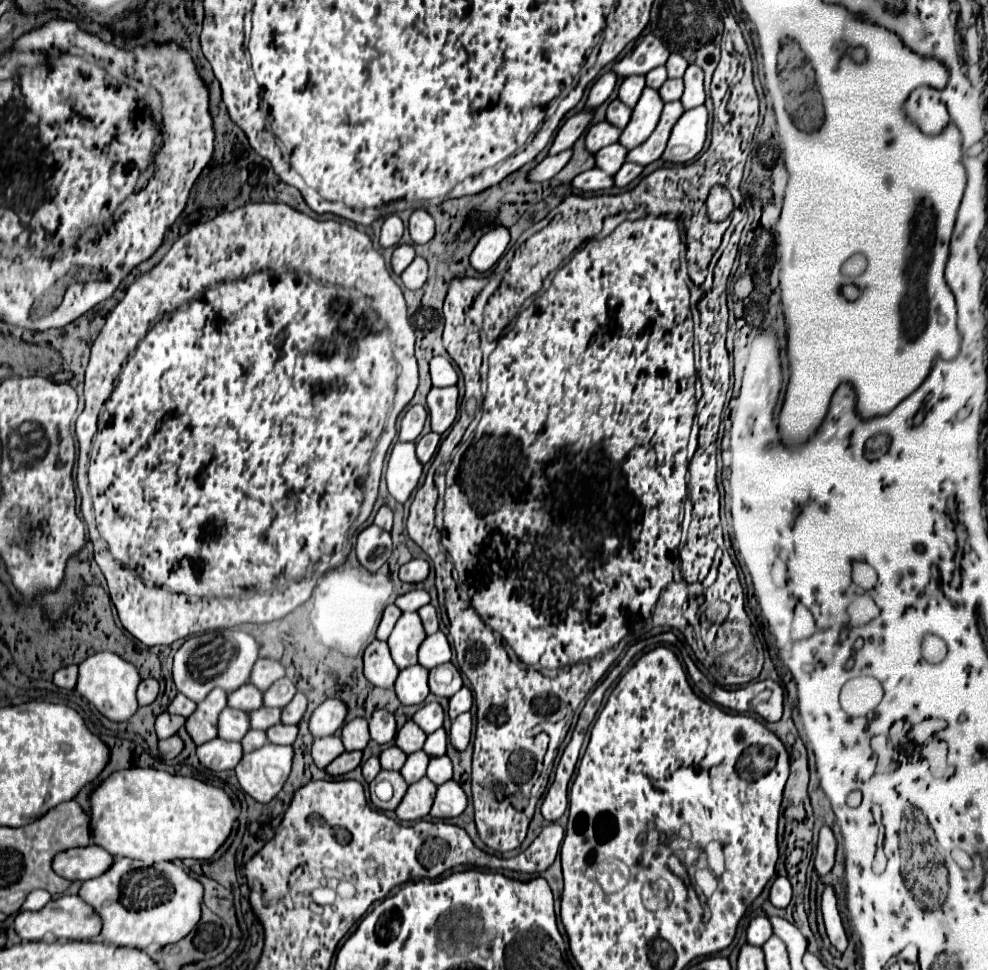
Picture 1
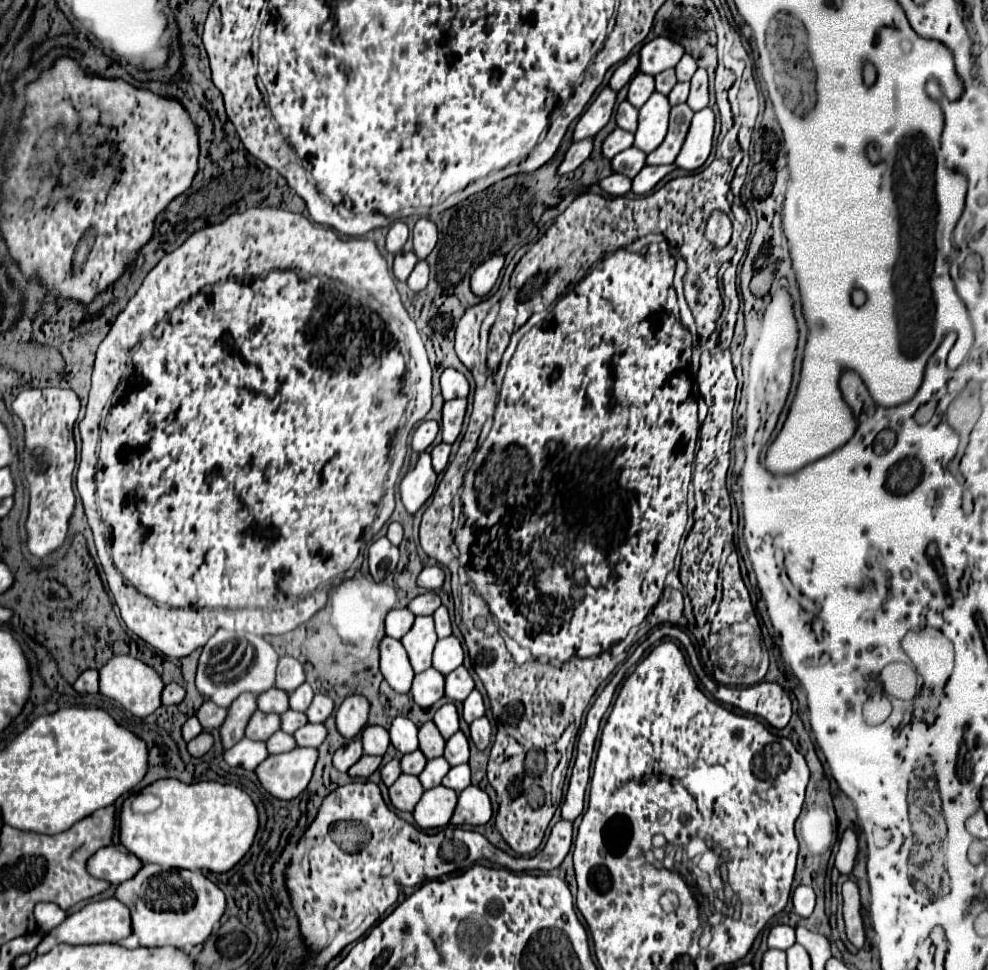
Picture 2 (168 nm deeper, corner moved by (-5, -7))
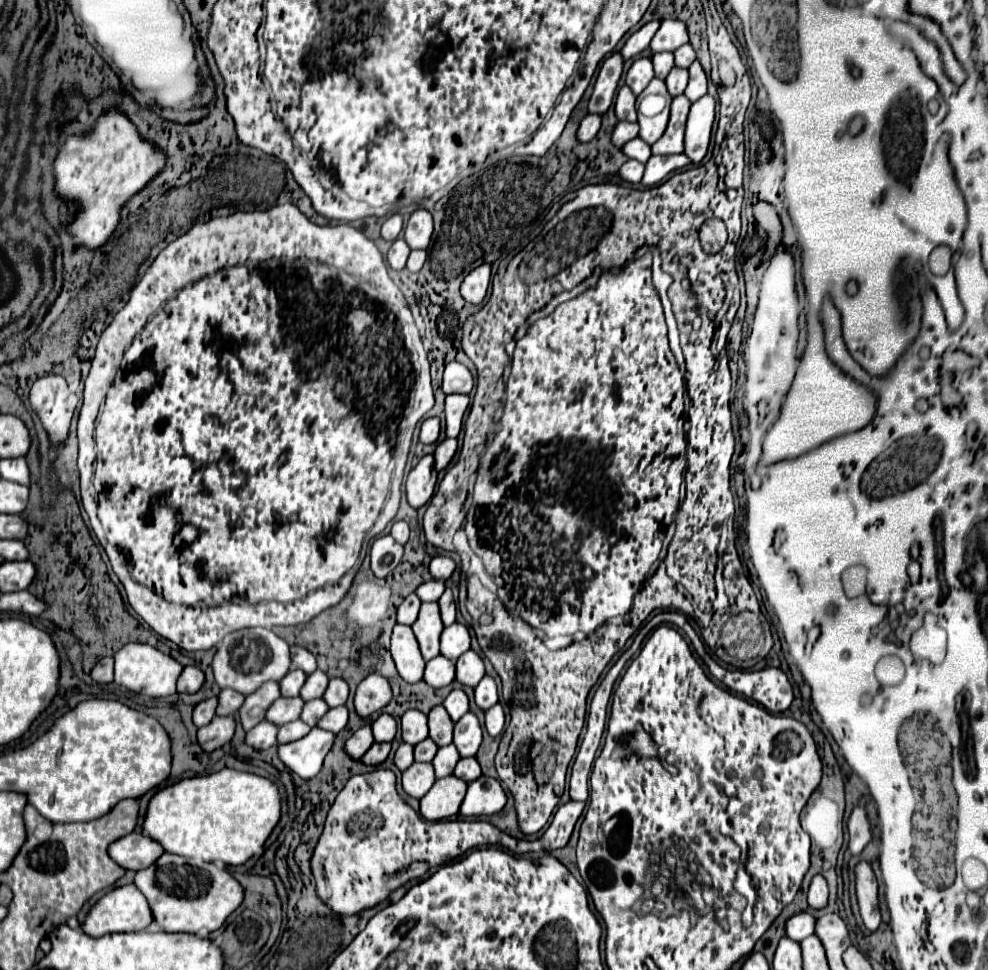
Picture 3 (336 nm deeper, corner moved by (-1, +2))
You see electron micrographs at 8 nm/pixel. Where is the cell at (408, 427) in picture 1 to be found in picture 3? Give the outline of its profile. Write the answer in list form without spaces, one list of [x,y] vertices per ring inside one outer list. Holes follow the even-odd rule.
[[[427,418],[421,426],[421,434],[419,434],[419,440],[423,444],[435,444],[437,438],[439,438],[439,432],[441,432],[441,426],[439,426],[439,418]]]

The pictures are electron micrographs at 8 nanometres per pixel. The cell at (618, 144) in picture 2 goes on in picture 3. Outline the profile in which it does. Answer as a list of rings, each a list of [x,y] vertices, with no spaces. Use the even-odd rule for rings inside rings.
[[[619,122],[613,130],[613,144],[621,148],[625,142],[633,140],[639,136],[639,124],[629,124],[629,122]]]

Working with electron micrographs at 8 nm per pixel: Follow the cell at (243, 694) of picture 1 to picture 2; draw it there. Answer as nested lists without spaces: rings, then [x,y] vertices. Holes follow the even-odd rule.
[[[275,687],[263,691],[257,697],[257,709],[265,711],[265,713],[285,713],[289,709],[287,693],[285,691],[277,691]]]

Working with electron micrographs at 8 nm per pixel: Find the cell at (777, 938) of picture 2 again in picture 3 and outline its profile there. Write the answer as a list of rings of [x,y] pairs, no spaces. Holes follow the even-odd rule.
[[[799,912],[787,922],[787,936],[801,942],[803,938],[815,934],[815,922],[817,918],[811,916],[809,912]]]

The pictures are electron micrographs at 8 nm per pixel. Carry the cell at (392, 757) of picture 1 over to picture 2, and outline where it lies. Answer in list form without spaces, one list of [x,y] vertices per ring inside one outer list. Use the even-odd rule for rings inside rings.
[[[413,751],[401,757],[401,771],[409,773],[409,775],[419,775],[421,769],[425,767],[427,759],[421,755],[421,751]]]

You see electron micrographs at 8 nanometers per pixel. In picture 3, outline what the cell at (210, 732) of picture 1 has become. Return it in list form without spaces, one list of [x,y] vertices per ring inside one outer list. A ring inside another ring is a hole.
[[[267,682],[265,686],[261,686],[261,690],[249,694],[245,698],[245,704],[239,710],[239,720],[241,720],[243,728],[245,730],[251,730],[253,726],[257,726],[265,718],[265,712],[269,710],[269,706],[279,696],[281,696],[279,682]]]

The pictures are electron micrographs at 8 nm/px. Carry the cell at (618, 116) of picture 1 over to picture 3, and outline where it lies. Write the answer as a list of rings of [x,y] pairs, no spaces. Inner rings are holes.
[[[623,86],[615,100],[615,114],[619,120],[625,122],[637,122],[637,110],[635,110],[635,94],[629,86]]]

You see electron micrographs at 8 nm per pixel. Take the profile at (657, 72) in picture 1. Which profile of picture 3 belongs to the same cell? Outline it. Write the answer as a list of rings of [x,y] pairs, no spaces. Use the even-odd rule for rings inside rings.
[[[659,52],[659,54],[653,54],[653,66],[655,66],[655,76],[665,80],[667,74],[671,72],[671,68],[675,66],[673,64],[673,52]]]

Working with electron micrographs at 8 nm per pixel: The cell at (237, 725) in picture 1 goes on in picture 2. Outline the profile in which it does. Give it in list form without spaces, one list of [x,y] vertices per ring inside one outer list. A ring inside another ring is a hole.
[[[255,711],[245,727],[245,737],[251,741],[265,741],[275,731],[279,731],[279,715]]]

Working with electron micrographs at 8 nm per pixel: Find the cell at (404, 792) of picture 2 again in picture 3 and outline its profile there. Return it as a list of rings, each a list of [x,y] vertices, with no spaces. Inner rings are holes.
[[[415,762],[403,772],[403,790],[413,798],[423,798],[435,784],[435,770],[431,762]]]

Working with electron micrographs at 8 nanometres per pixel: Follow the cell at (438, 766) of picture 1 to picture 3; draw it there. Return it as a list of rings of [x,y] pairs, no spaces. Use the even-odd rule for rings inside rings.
[[[461,758],[453,774],[459,778],[465,778],[467,782],[473,782],[475,778],[481,776],[481,766],[479,766],[477,758]]]

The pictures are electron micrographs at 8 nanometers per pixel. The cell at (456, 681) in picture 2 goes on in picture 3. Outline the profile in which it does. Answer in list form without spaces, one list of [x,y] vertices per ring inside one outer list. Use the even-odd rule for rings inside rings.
[[[469,650],[461,658],[457,658],[457,682],[475,688],[483,676],[485,676],[485,662],[477,652]]]

